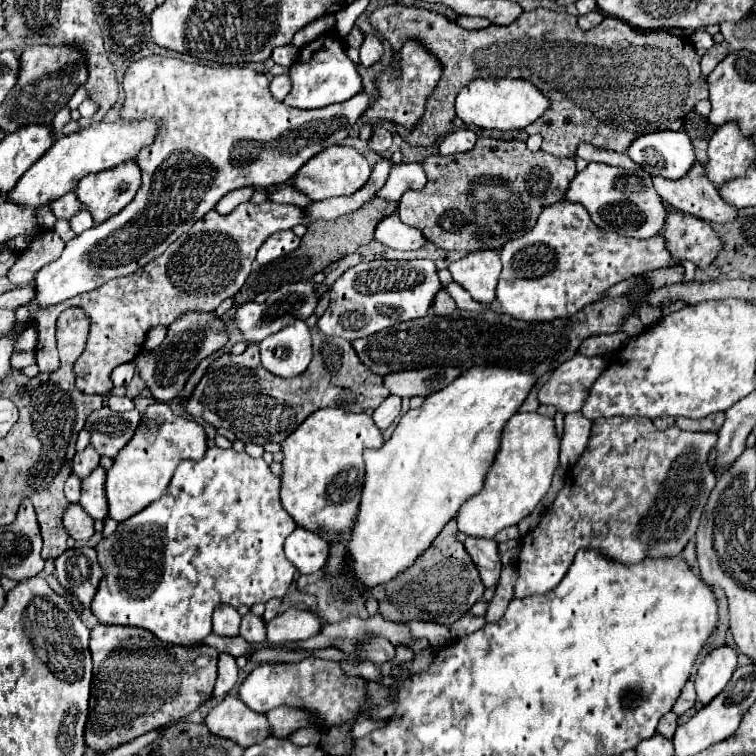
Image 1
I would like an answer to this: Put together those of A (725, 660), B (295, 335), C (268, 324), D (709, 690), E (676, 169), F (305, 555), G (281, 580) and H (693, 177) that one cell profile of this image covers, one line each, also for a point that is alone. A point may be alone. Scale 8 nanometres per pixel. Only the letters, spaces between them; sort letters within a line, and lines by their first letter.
A D
B
C
E
F
G
H

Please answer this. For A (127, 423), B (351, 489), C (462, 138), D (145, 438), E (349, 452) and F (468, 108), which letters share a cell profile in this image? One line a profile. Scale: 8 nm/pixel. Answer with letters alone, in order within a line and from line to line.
A
B E
C
D
F

